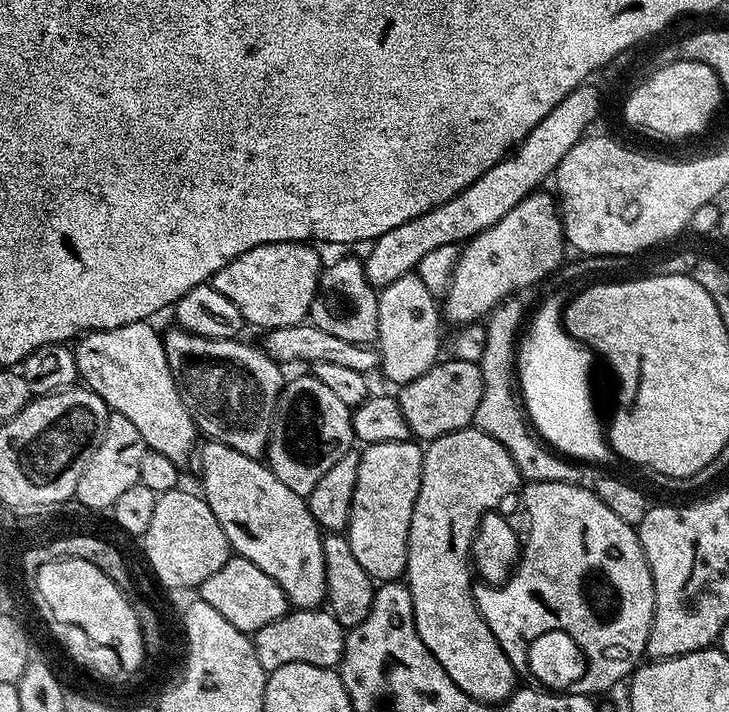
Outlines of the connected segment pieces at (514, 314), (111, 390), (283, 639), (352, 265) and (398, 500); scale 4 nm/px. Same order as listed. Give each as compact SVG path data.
M509 298L486 317L486 350L483 351L479 363L484 389L482 402L478 402L478 410L474 410L472 424L478 430L490 434L490 438L502 442L502 446L506 446L510 458L514 458L525 481L566 482L595 489L601 473L592 469L595 467L591 463L577 462L557 454L537 435L528 419L524 398L518 387L518 341L525 323L524 308L518 301L519 299Z
M148 322L127 324L101 332L85 332L75 341L74 351L76 365L80 371L79 379L87 387L96 392L106 403L111 411L126 414L130 422L138 429L138 434L148 443L149 449L158 454L166 454L170 462L181 466L187 465L188 459L193 459L198 448L198 429L192 416L186 410L182 398L176 389L174 378L170 374L170 366L166 362L166 350L161 333L152 329Z
M320 608L289 610L285 616L262 626L251 637L258 662L270 674L287 664L309 664L319 668L335 669L344 659L346 630L331 612Z
M355 255L344 256L321 271L320 287L312 300L311 323L346 342L372 344L378 334L377 295L377 289L366 278L363 263Z
M411 439L369 444L360 452L352 513L346 535L350 550L376 582L396 582L408 567L408 531L420 489L424 448Z

